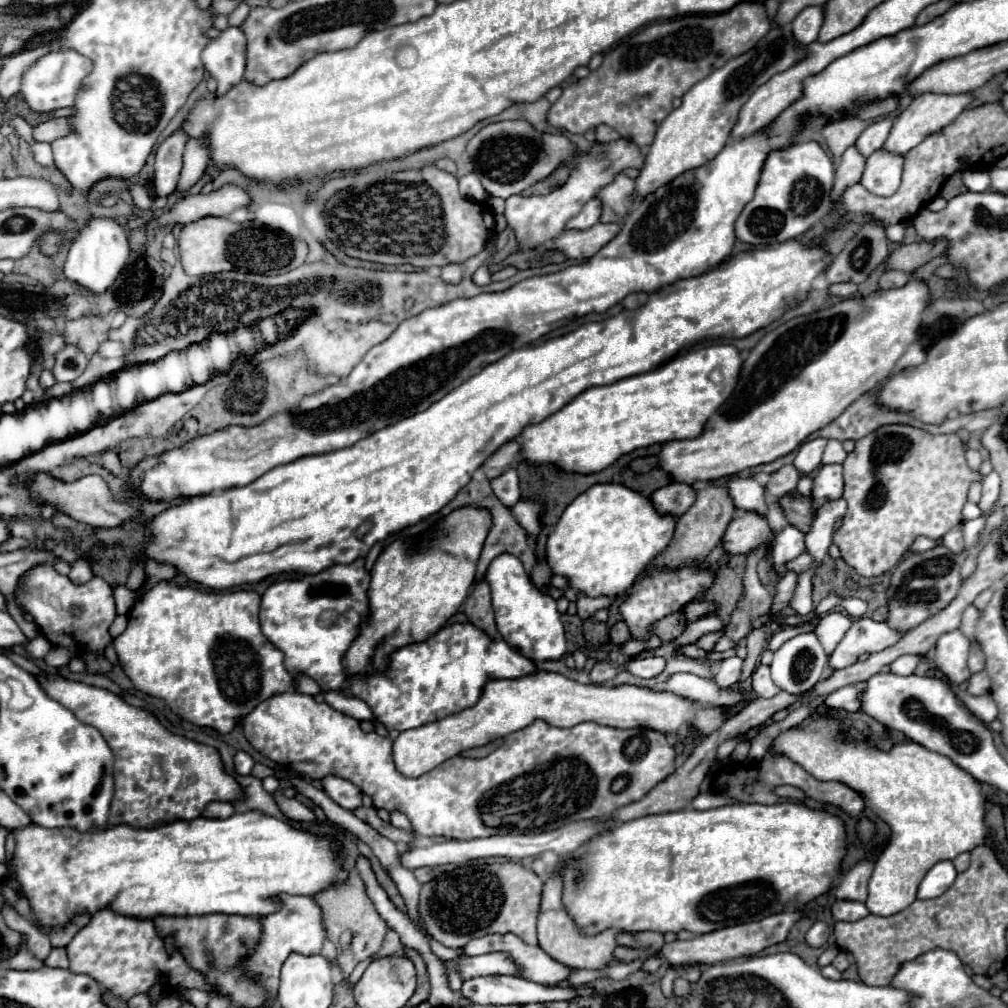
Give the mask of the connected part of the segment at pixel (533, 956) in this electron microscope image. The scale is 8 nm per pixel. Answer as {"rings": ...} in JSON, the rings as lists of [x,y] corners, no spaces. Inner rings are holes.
{"rings":[[[494,933],[494,935],[472,939],[470,943],[464,945],[462,955],[474,957],[474,955],[486,955],[494,951],[510,953],[514,961],[522,965],[522,977],[540,985],[558,985],[566,981],[572,971],[568,965],[552,959],[542,947],[528,945],[514,933],[504,933],[504,935]]]}

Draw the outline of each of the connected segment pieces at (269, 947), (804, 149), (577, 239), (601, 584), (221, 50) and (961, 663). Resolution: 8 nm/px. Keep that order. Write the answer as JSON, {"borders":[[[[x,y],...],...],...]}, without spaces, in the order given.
{"borders":[[[[282,895],[284,907],[278,913],[262,917],[264,933],[262,941],[254,949],[254,953],[246,959],[248,963],[248,977],[258,981],[266,989],[270,997],[276,997],[278,993],[278,977],[280,967],[286,961],[290,953],[304,953],[304,955],[318,955],[322,951],[324,941],[328,939],[326,927],[322,921],[322,909],[312,897],[294,897],[294,895]]],[[[798,141],[788,149],[770,153],[764,163],[756,195],[742,209],[736,221],[736,237],[756,247],[778,245],[782,241],[800,237],[832,211],[832,185],[832,159],[816,141]]],[[[596,223],[584,231],[564,231],[558,241],[552,241],[552,247],[564,251],[570,259],[590,259],[618,235],[618,229],[618,223]]],[[[598,483],[598,485],[592,485],[588,491],[584,491],[582,495],[578,495],[578,497],[566,507],[566,511],[562,513],[562,517],[560,517],[558,523],[554,525],[552,533],[548,535],[546,559],[548,559],[550,567],[552,567],[552,571],[554,571],[556,575],[566,575],[566,577],[570,579],[570,587],[574,587],[576,591],[582,591],[582,593],[586,593],[588,597],[600,597],[600,595],[618,597],[620,593],[624,595],[626,589],[628,589],[628,587],[638,579],[638,575],[646,569],[646,565],[648,565],[656,555],[660,555],[660,553],[668,547],[668,543],[672,541],[672,535],[674,535],[674,527],[676,527],[676,517],[672,517],[672,515],[660,515],[660,513],[652,507],[652,501],[650,501],[648,497],[644,497],[644,495],[640,495],[640,493],[636,493],[636,491],[628,489],[628,487],[624,487],[624,485],[620,485],[620,483]]],[[[238,27],[224,29],[216,39],[210,39],[202,51],[206,71],[218,81],[216,97],[228,93],[242,81],[246,67],[246,37]]],[[[962,631],[944,633],[936,643],[936,665],[952,683],[962,683],[970,677],[966,667],[970,639]]]]}

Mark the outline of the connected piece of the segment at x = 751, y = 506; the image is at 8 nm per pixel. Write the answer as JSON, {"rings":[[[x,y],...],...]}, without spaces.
{"rings":[[[732,477],[726,481],[726,489],[728,489],[728,495],[734,501],[736,509],[754,511],[754,513],[766,517],[768,505],[764,499],[764,487],[760,483],[756,483],[752,477],[748,477],[748,479]]]}

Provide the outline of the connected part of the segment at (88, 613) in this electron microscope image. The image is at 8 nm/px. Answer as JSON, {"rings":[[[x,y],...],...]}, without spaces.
{"rings":[[[36,565],[18,579],[14,601],[22,613],[26,611],[34,617],[36,625],[52,645],[68,647],[72,655],[78,653],[82,645],[102,653],[112,641],[108,633],[108,627],[116,617],[112,587],[98,575],[94,575],[86,585],[76,585],[50,565]]]}

